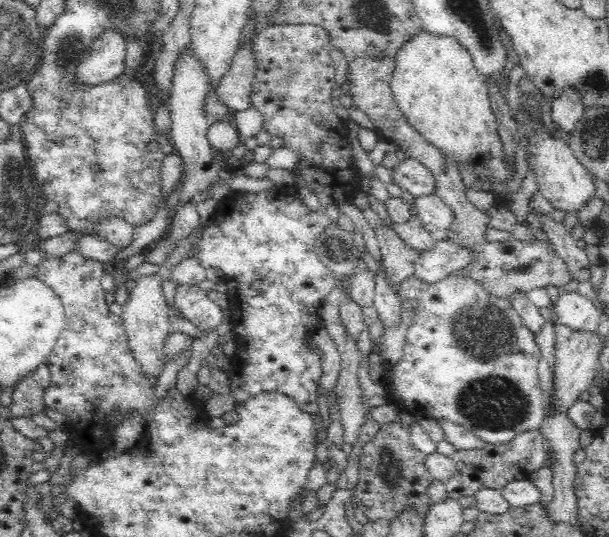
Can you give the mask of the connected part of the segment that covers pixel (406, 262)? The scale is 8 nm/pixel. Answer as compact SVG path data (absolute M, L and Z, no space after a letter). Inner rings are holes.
M385 224L383 227L374 227L374 231L381 248L380 265L385 280L398 295L400 285L414 276L414 264L420 254L410 249L397 233Z

